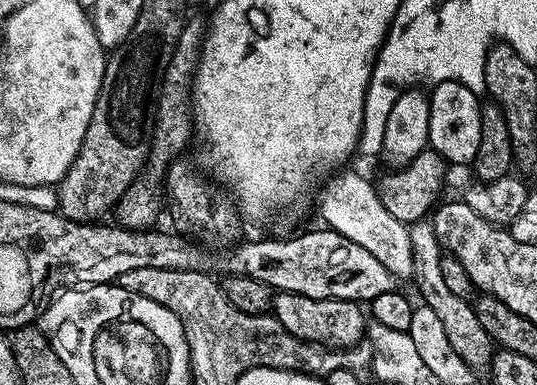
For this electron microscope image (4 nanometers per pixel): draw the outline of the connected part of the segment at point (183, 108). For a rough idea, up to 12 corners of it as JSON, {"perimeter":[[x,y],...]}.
{"perimeter":[[185,22],[164,71],[150,156],[116,206],[152,229],[171,161],[195,136],[192,94],[208,25]]}

